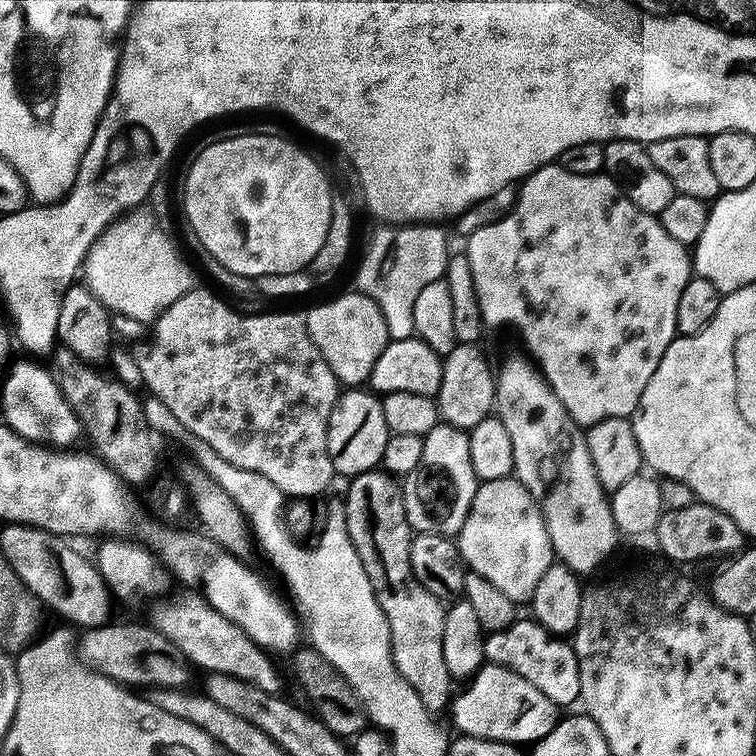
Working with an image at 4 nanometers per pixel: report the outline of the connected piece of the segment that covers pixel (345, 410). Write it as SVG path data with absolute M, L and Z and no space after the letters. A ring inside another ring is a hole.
M364 390L345 391L337 399L330 414L326 446L330 454L332 471L337 477L361 476L364 472L373 471L384 459L390 433L386 426L386 414L381 397L368 390L360 391Z

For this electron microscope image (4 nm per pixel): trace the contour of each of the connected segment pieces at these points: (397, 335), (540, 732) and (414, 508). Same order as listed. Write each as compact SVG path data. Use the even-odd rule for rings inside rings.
M408 222L403 226L380 226L372 236L364 261L356 272L355 287L369 296L386 318L392 340L406 340L414 333L414 301L430 282L442 280L448 269L448 240L432 222Z
M485 663L465 684L468 685L457 696L455 693L450 704L452 720L463 735L525 746L550 734L557 722L557 705L552 704L538 686L530 686L526 678L514 674L514 670Z
M438 422L422 437L422 458L409 476L403 477L404 509L408 524L416 532L433 532L455 537L462 530L478 487L470 462L468 432Z

